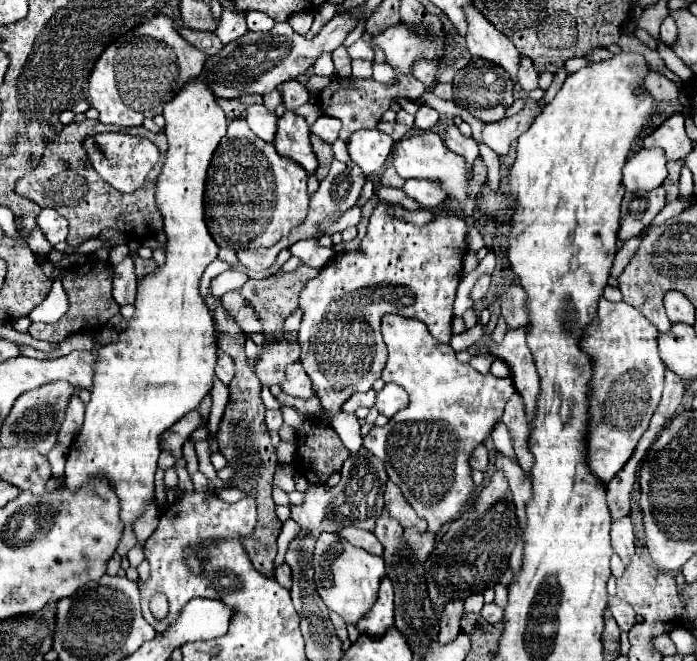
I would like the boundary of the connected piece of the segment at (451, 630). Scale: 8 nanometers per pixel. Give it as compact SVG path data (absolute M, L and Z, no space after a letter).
M449 602L445 606L445 612L441 616L441 632L439 632L441 644L449 644L451 640L457 638L457 634L461 632L459 628L461 614L463 614L463 602Z

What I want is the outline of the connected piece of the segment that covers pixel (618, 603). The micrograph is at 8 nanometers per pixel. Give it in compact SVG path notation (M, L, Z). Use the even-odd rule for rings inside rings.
M613 596L613 598L609 598L607 608L611 610L615 622L619 624L619 628L621 628L623 632L629 632L631 626L637 622L637 620L635 620L635 610L633 610L633 606L631 606L629 602L625 602L625 600L619 600L619 598Z

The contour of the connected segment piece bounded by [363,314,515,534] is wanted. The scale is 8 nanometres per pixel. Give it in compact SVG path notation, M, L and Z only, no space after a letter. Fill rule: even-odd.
M385 314L381 324L383 340L389 350L389 360L383 370L383 380L393 382L405 388L409 394L409 406L397 412L387 426L371 428L371 432L363 438L363 448L383 460L387 476L391 482L399 486L405 500L413 506L419 518L427 520L429 532L439 534L439 530L459 516L469 504L471 494L475 490L469 458L473 450L485 442L491 434L495 422L501 418L505 402L515 392L511 378L495 378L493 374L479 374L469 364L461 364L455 356L455 350L449 344L437 342L429 332L427 326L419 320L403 318L399 314Z

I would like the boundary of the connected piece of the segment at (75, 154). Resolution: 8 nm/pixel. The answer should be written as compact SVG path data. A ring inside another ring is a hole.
M83 120L77 124L65 126L55 140L51 140L43 152L41 164L33 168L33 172L25 174L17 184L15 192L43 208L55 208L55 200L59 200L59 214L63 215L69 224L67 243L69 246L79 246L85 241L95 238L103 228L119 228L127 236L143 238L147 234L155 234L163 230L163 216L155 202L155 186L143 186L133 194L121 194L91 168L87 154L83 150L83 140L97 132L127 132L133 136L147 136L155 140L161 148L161 158L167 152L167 138L163 134L151 134L143 126L139 128L121 128L121 126L103 126L99 120ZM45 176L47 176L47 190L45 190ZM51 180L51 186L49 186Z

